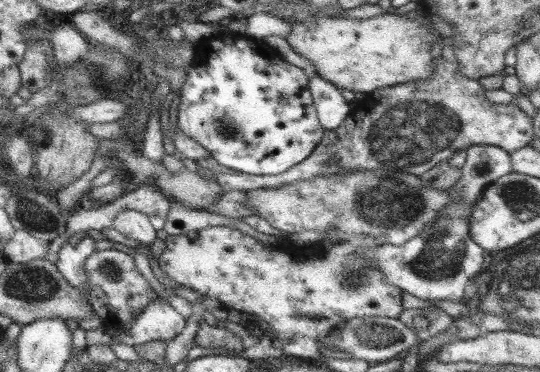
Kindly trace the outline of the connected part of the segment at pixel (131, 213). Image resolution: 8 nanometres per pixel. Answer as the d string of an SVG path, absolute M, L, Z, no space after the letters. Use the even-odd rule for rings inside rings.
M122 209L112 219L112 227L128 239L134 239L139 244L150 245L156 239L156 232L148 216L138 211Z

